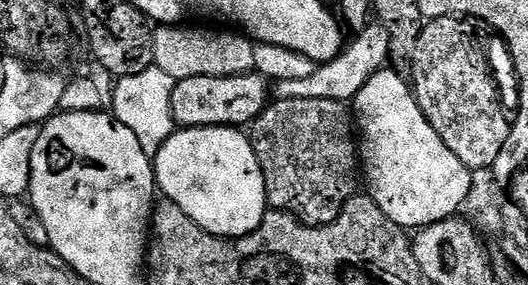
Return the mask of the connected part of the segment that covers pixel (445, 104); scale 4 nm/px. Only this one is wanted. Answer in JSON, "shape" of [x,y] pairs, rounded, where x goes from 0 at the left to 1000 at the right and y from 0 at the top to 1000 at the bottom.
{"shape":[[[875,56],[814,67],[790,126],[775,288],[805,421],[820,435],[820,463],[835,477],[843,519],[894,604],[922,604],[964,491],[968,428],[945,361],[945,316],[907,151],[905,98],[894,67]]]}

